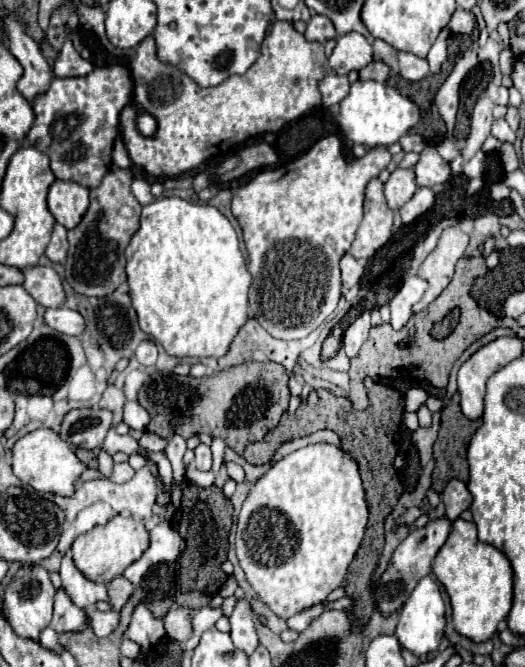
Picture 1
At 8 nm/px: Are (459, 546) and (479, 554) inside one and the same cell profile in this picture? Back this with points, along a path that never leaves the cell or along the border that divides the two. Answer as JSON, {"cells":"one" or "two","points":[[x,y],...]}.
{"cells":"one","points":[[470,556]]}

